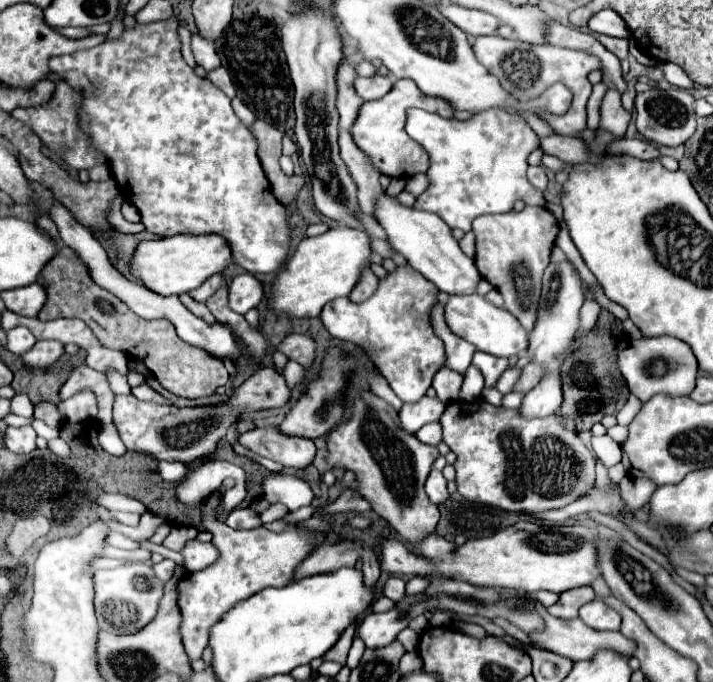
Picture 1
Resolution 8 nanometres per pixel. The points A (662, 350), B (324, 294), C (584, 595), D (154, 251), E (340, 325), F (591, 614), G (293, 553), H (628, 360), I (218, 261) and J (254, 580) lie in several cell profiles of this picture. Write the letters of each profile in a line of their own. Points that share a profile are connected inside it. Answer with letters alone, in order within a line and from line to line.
A H
B
C
D I
E
F
G J

